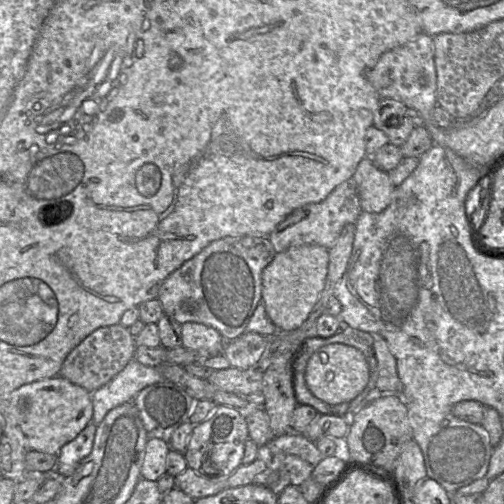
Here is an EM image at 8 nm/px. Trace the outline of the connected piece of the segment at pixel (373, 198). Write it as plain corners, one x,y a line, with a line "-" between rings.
370,156
359,162
353,179
357,184
362,211
379,213
389,205
394,185
388,173
379,169

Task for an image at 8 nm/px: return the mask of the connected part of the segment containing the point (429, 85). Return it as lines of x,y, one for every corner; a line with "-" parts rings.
422,31
414,39
384,52
365,76
380,98
404,103
409,109
417,111
419,121
431,120
431,112
437,105
437,74
431,35

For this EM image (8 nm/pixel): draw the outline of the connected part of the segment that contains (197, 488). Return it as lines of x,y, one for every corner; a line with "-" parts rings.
187,467
184,472
175,476
174,488
180,489
193,500
198,500
200,498
216,495
228,487
227,478
209,480

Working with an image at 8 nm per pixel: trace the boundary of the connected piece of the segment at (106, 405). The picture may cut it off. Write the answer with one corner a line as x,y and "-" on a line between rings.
132,359
111,381
91,393
92,422
98,426
109,411
133,401
143,388
161,381
163,376
159,368

